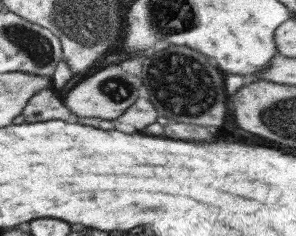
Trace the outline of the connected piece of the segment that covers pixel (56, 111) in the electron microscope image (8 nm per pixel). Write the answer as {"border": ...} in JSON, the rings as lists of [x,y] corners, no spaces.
{"border":[[[52,89],[39,90],[28,99],[21,113],[24,123],[45,122],[46,120],[67,121],[69,114],[63,101],[54,96]]]}

